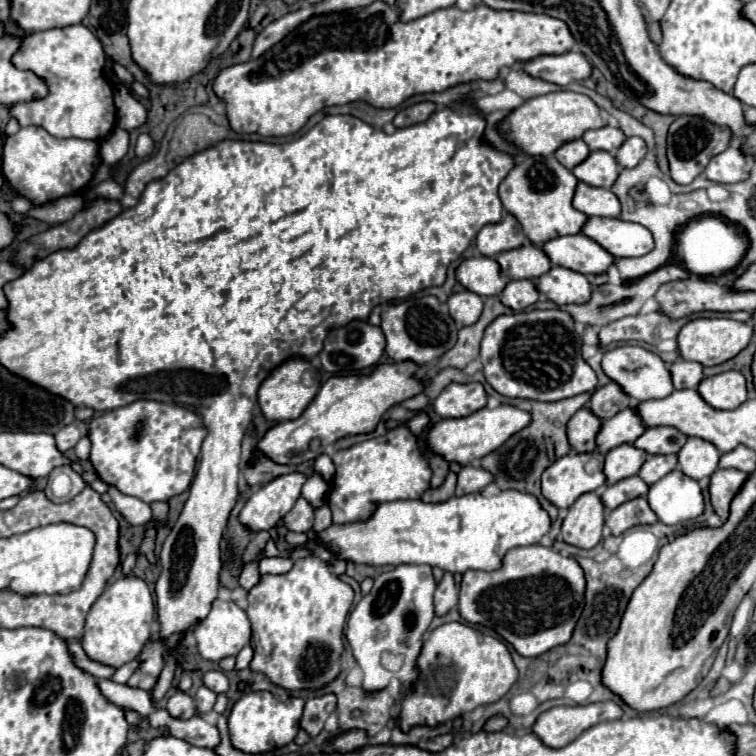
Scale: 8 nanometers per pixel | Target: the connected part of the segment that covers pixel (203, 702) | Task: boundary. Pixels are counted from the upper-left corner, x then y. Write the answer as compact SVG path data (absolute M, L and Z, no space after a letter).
M200 686L196 692L196 710L200 714L206 714L212 710L214 702L216 702L216 694L212 690L208 690L206 686Z

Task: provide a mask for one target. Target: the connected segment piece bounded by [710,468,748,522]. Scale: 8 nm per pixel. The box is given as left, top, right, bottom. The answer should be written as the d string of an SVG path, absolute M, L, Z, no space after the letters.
M720 468L720 470L716 470L716 474L712 474L710 500L712 500L716 514L722 518L722 522L728 520L730 502L740 492L746 478L748 478L748 474L744 474L740 470L722 470Z

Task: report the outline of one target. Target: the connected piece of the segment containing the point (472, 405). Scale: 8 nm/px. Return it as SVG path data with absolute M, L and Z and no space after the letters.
M480 382L448 384L434 400L434 410L442 418L464 418L486 406L486 392Z

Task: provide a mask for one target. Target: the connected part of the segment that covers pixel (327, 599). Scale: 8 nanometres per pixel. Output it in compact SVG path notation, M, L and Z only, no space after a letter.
M308 530L306 536L308 536L306 548L310 548L312 554L300 558L288 574L262 576L260 584L248 592L246 614L252 622L250 646L254 648L254 660L250 664L250 670L262 672L274 684L286 690L320 688L332 682L332 678L336 678L336 674L342 670L338 658L344 650L344 644L342 644L344 624L348 620L352 600L354 600L354 590L348 584L344 584L338 576L334 576L330 570L330 554L332 554L330 548L318 540L316 530Z

